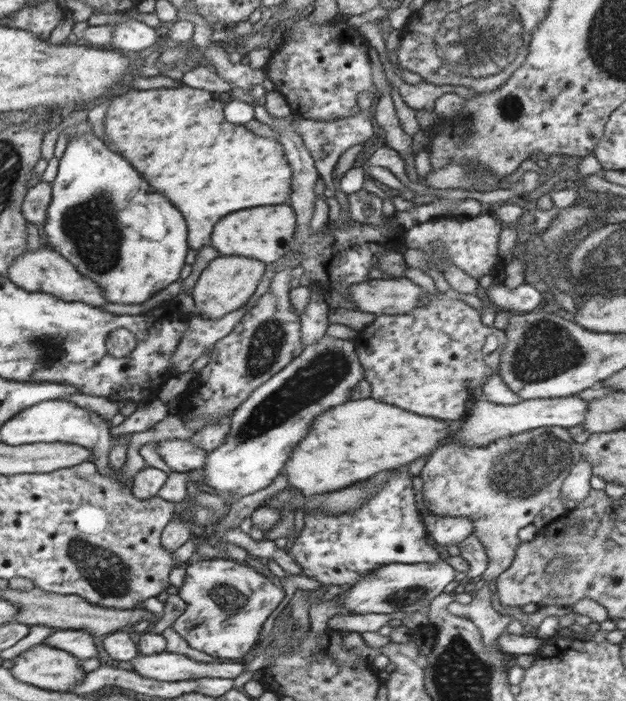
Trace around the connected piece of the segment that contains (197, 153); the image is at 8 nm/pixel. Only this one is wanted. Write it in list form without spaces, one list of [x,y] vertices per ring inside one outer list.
[[[186,85],[179,86],[177,89],[157,89],[157,90],[129,90],[124,95],[115,98],[111,102],[111,107],[107,110],[107,115],[104,120],[104,130],[106,138],[110,140],[110,146],[113,151],[116,151],[120,155],[123,155],[138,171],[143,173],[145,177],[150,182],[152,189],[154,191],[161,190],[163,194],[169,194],[169,198],[173,198],[173,202],[177,202],[177,206],[181,206],[181,212],[185,214],[185,218],[189,218],[189,242],[193,242],[193,250],[201,250],[203,246],[207,246],[207,244],[211,244],[211,234],[213,234],[213,224],[221,218],[221,216],[225,216],[225,214],[229,214],[229,212],[235,212],[235,210],[243,210],[243,208],[251,208],[251,206],[267,206],[267,204],[283,204],[287,198],[289,198],[289,192],[292,193],[292,170],[289,170],[290,166],[287,166],[287,162],[285,162],[285,158],[283,158],[283,151],[281,150],[281,146],[277,144],[277,141],[275,139],[269,138],[267,136],[267,140],[253,140],[253,138],[257,138],[255,134],[251,133],[251,131],[247,130],[245,126],[243,125],[235,125],[235,124],[229,124],[227,120],[223,120],[223,114],[221,114],[221,109],[223,109],[224,104],[219,104],[219,101],[215,102],[213,100],[213,93],[209,91],[205,91],[202,89],[195,89]]]

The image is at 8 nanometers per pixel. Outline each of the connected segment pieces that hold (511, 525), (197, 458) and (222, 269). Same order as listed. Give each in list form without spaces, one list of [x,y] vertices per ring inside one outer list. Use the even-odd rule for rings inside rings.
[[[539,428],[501,437],[482,447],[468,447],[455,441],[438,448],[422,466],[419,477],[423,482],[424,506],[440,517],[469,519],[473,536],[484,546],[488,565],[479,576],[481,583],[472,595],[449,603],[446,610],[456,618],[477,622],[477,629],[485,634],[489,646],[495,645],[496,638],[513,618],[493,610],[490,604],[493,594],[488,584],[515,560],[516,548],[520,544],[517,531],[531,524],[542,508],[558,498],[561,483],[581,459],[580,448],[581,443],[570,437],[568,428]]]
[[[162,440],[157,442],[157,452],[165,462],[169,463],[177,472],[189,472],[205,468],[208,453],[190,440]]]
[[[215,256],[211,262],[202,270],[191,295],[195,302],[195,310],[201,314],[208,314],[207,319],[218,319],[228,312],[233,312],[242,307],[247,298],[255,292],[261,276],[265,270],[265,263],[255,258],[242,256]]]

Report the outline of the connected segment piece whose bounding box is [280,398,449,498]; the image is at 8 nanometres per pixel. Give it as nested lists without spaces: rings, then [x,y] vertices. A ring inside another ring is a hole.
[[[349,400],[345,406],[335,406],[329,414],[317,418],[313,434],[297,446],[297,454],[291,454],[280,471],[287,486],[297,488],[304,498],[338,490],[357,480],[367,480],[381,470],[395,470],[429,454],[437,442],[449,436],[449,424],[441,419],[401,410],[391,403],[365,400]]]

